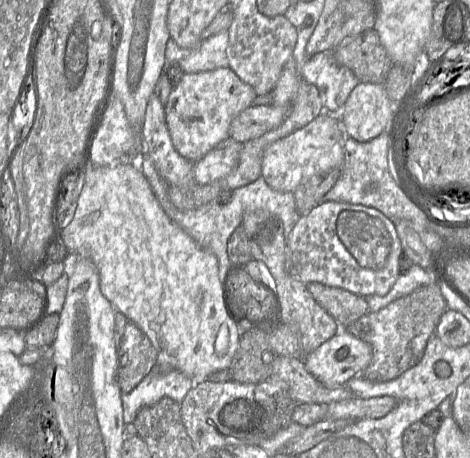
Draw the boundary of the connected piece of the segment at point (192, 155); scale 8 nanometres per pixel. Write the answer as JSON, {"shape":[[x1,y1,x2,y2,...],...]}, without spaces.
{"shape":[[228,67,198,73,185,73,180,82,173,86,168,101,164,105,166,124,174,148,182,157,191,162,202,159,218,144,229,138,232,120,253,105,257,97,255,90]]}

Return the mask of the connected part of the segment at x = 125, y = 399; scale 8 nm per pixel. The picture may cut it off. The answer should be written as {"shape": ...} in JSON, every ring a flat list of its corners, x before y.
{"shape":[[176,369,151,372,130,392,122,393,123,419,133,423,141,408,164,397,180,403,195,381]]}

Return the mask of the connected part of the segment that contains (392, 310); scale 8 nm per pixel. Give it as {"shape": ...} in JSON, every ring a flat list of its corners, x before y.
{"shape":[[442,278,434,281,435,284,419,287,378,312,367,313,345,328,372,349,371,361,360,376,374,383,386,382,421,361,428,339,435,334,442,315,448,310,440,289,440,285,447,286,447,282]]}

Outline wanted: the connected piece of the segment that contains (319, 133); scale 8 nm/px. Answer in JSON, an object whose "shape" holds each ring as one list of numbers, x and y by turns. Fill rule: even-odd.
{"shape":[[322,113,307,125,265,148,261,178,277,191,294,193,311,176,333,170,340,170,342,173,346,137,350,136,344,134,344,124,339,115]]}

